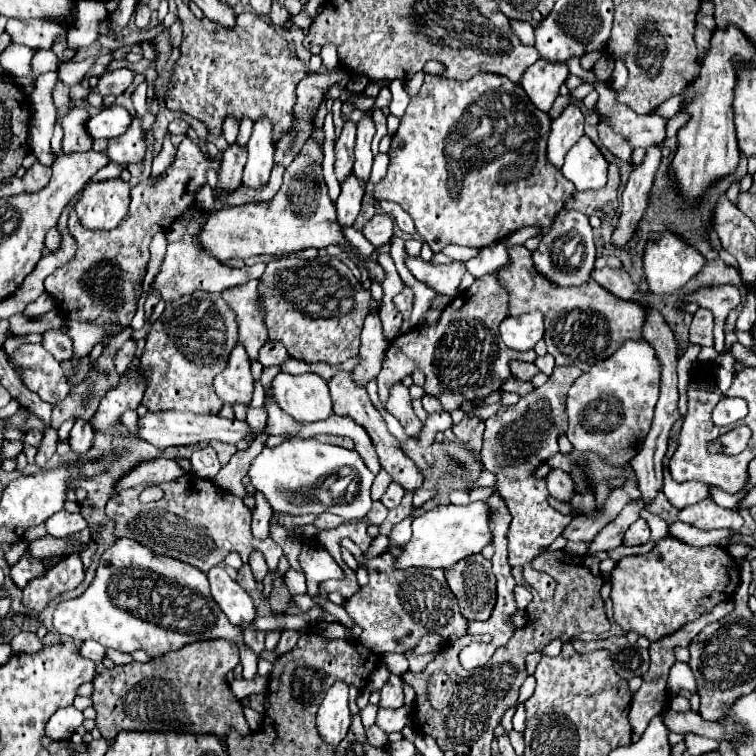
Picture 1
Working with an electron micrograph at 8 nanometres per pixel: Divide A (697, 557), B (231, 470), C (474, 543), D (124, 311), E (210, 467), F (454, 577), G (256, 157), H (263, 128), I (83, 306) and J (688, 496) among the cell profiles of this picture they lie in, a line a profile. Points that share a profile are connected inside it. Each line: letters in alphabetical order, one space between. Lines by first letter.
A
B
C
D I
E
F
G H
J

